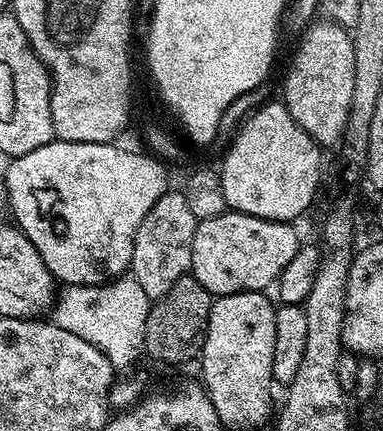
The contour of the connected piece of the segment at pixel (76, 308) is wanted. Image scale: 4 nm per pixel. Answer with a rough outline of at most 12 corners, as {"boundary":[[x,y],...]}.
{"boundary":[[132,274],[71,284],[52,323],[115,370],[145,350],[151,301]]}

